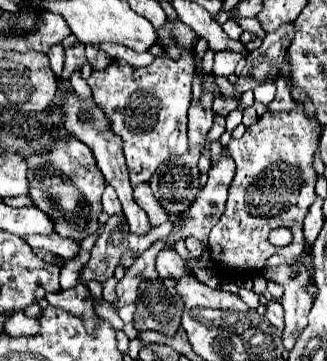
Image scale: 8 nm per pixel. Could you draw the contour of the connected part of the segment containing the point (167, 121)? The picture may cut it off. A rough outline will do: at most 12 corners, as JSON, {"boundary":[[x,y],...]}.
{"boundary":[[112,60],[86,80],[132,186],[188,150],[196,64]]}

